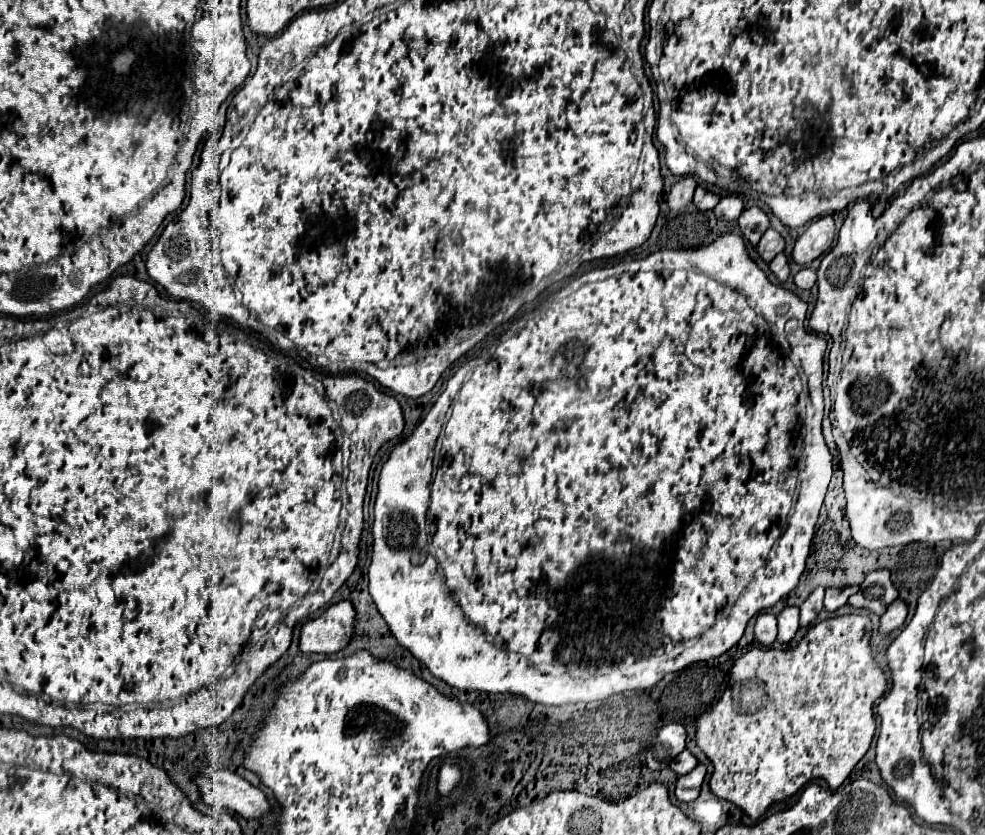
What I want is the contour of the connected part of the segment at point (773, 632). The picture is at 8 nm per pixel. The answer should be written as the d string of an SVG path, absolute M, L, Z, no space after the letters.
M761 613L755 623L755 639L761 645L771 645L777 639L777 619L771 613Z

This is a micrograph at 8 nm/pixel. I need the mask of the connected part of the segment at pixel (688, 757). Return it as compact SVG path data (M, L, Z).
M685 749L685 751L681 751L675 759L671 759L671 765L669 765L669 767L671 767L673 773L677 773L677 775L685 775L685 773L693 771L695 765L697 765L697 759Z

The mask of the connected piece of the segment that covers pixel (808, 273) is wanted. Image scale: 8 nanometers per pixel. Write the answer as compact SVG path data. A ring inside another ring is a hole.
M805 267L805 269L801 269L801 271L795 275L793 281L795 281L795 285L797 285L799 289L811 289L811 287L815 285L815 281L817 281L817 271Z

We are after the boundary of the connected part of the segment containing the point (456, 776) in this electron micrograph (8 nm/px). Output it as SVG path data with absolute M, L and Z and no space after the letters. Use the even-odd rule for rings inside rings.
M443 765L439 771L439 793L447 795L459 783L461 771L457 765Z

